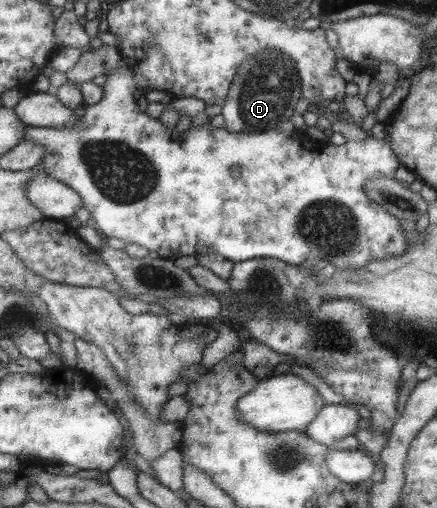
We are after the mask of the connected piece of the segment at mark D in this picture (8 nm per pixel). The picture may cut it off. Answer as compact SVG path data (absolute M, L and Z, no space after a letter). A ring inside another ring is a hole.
M265 49L262 55L247 56L233 78L221 115L230 132L266 132L289 120L301 98L301 80L295 60L279 50Z

